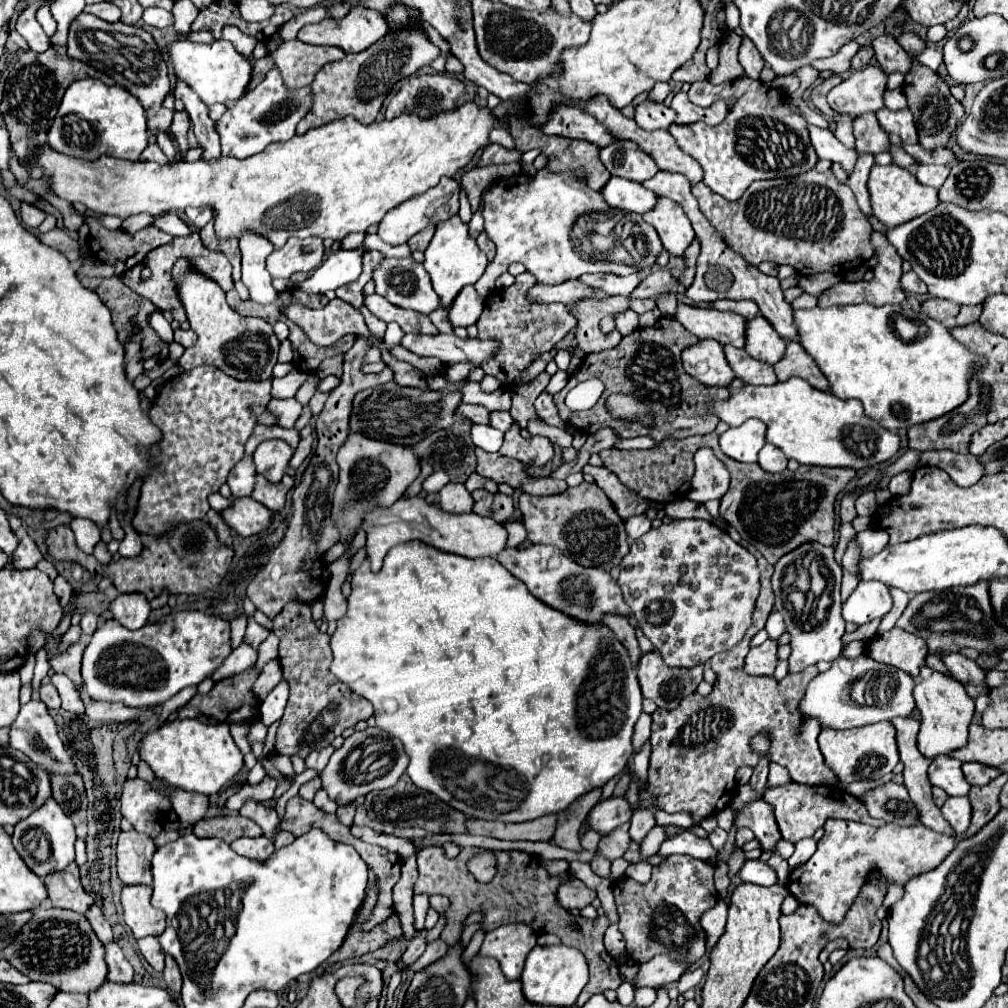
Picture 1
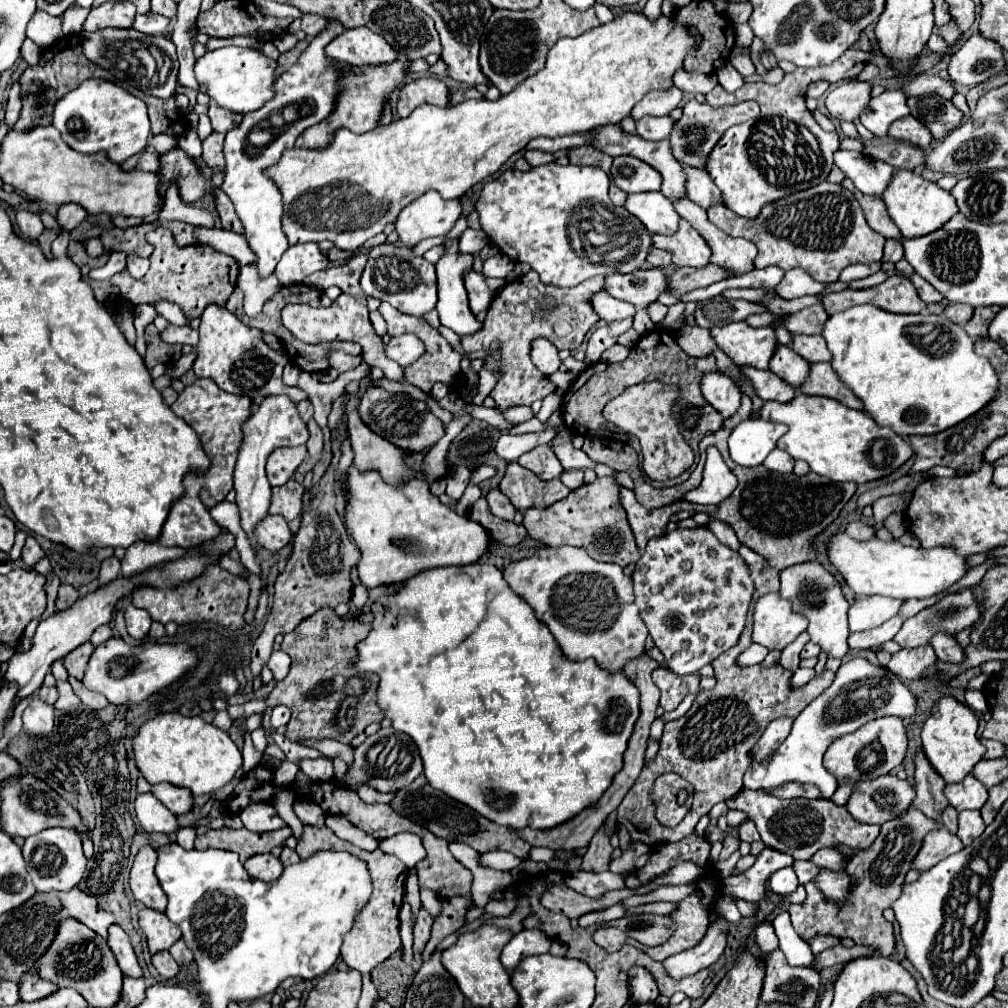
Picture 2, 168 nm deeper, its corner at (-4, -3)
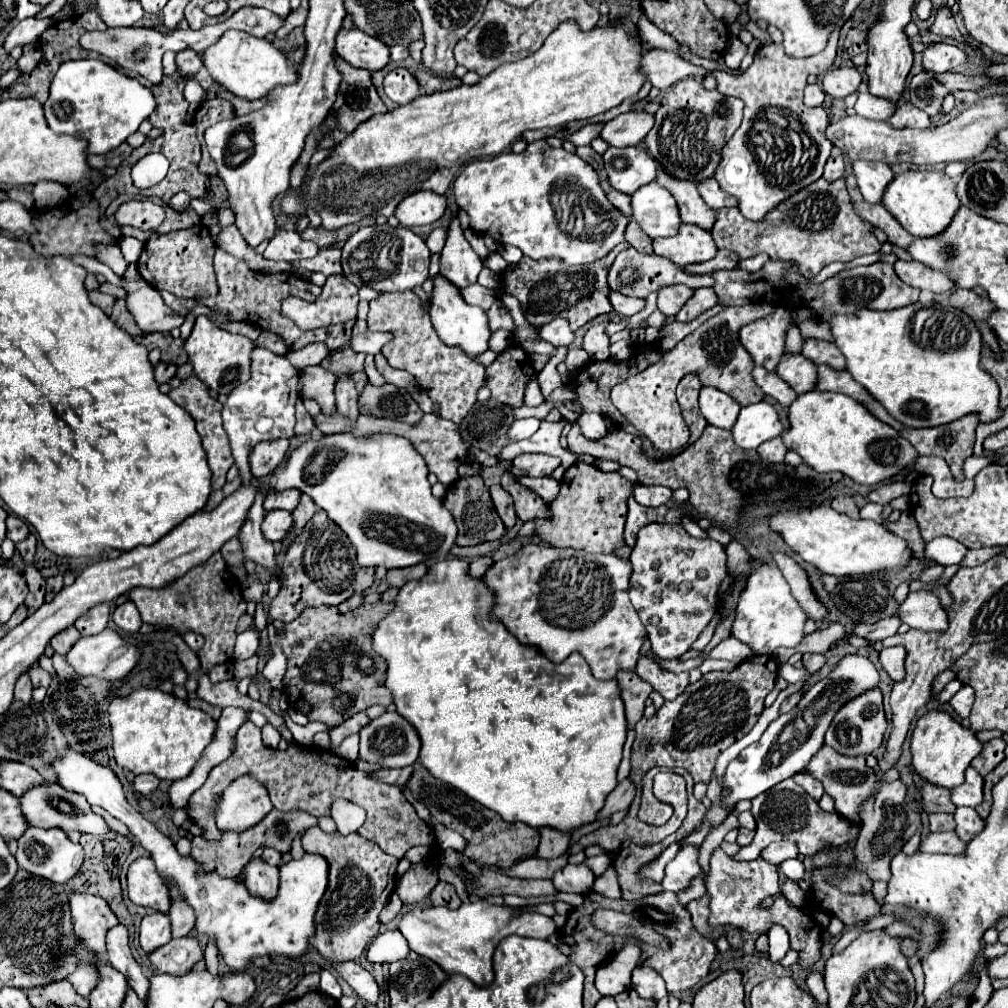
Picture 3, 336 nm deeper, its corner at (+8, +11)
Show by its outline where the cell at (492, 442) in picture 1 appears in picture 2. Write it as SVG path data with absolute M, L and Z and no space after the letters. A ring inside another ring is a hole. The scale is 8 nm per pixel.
M547 429L525 435L501 435L497 441L497 455L507 461L517 461L525 451L531 451L539 445L547 445L555 433L555 429Z

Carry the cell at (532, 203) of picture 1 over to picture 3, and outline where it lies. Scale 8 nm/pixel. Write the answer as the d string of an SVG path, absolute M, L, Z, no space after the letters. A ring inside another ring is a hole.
M533 141L523 153L505 151L491 159L469 163L453 183L459 209L471 217L471 229L493 237L497 243L519 247L531 259L555 257L565 265L587 265L605 257L615 245L625 239L629 217L617 207L603 209L605 193L599 185L597 171L575 153L553 149L545 141Z

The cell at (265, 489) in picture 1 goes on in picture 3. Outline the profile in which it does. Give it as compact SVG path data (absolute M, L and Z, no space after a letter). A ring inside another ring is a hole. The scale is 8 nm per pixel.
M269 489L269 493L265 493L265 511L271 511L271 509L285 509L285 511L293 511L299 503L299 497L301 493L297 489L285 489L285 491L275 491L275 489Z

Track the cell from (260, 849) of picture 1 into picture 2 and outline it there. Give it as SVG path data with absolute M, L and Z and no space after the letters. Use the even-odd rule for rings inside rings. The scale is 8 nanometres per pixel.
M265 853L265 855L255 855L255 857L247 859L245 871L253 879L259 879L259 881L265 881L265 883L273 883L283 873L283 865L281 865L281 861L277 857L273 857L271 853Z

